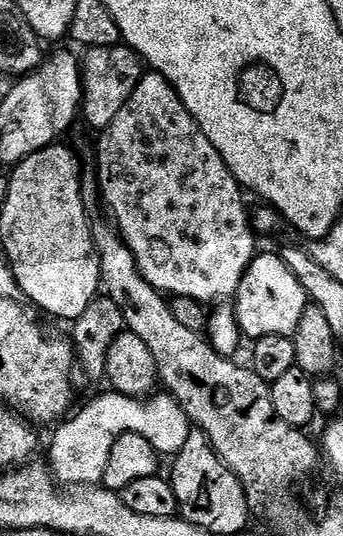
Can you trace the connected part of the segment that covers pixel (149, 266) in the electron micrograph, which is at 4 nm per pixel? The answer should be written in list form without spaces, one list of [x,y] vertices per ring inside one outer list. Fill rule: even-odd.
[[[145,73],[138,81],[138,89],[134,89],[134,93],[130,93],[130,101],[126,101],[126,105],[122,105],[122,113],[118,113],[118,117],[114,117],[114,121],[110,121],[107,129],[99,132],[98,139],[100,139],[100,144],[96,147],[94,167],[100,180],[100,198],[106,211],[109,211],[107,214],[114,220],[116,230],[126,241],[130,253],[134,253],[134,261],[138,261],[138,269],[146,282],[165,296],[188,297],[205,305],[223,304],[225,301],[231,300],[236,294],[246,269],[258,254],[258,248],[256,248],[258,236],[252,230],[250,207],[244,204],[245,192],[242,190],[242,185],[233,177],[232,170],[226,165],[226,161],[218,153],[218,149],[214,149],[210,137],[206,137],[206,133],[202,133],[202,129],[194,121],[194,117],[186,109],[186,105],[182,105],[178,93],[168,84],[166,77],[155,73]]]

